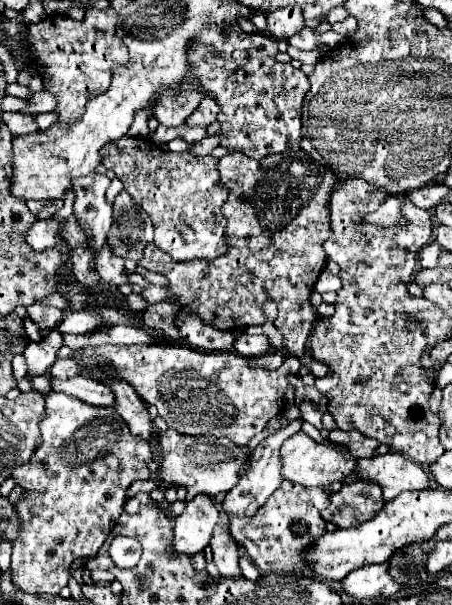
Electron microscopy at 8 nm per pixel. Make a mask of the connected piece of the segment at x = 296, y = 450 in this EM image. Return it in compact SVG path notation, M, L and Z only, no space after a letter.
M302 430L290 436L282 448L280 448L280 464L282 464L282 480L288 480L292 484L300 484L304 488L318 486L318 488L328 488L334 482L344 482L344 478L352 472L354 466L354 456L350 454L338 454L334 448L324 446L314 442L308 434Z

